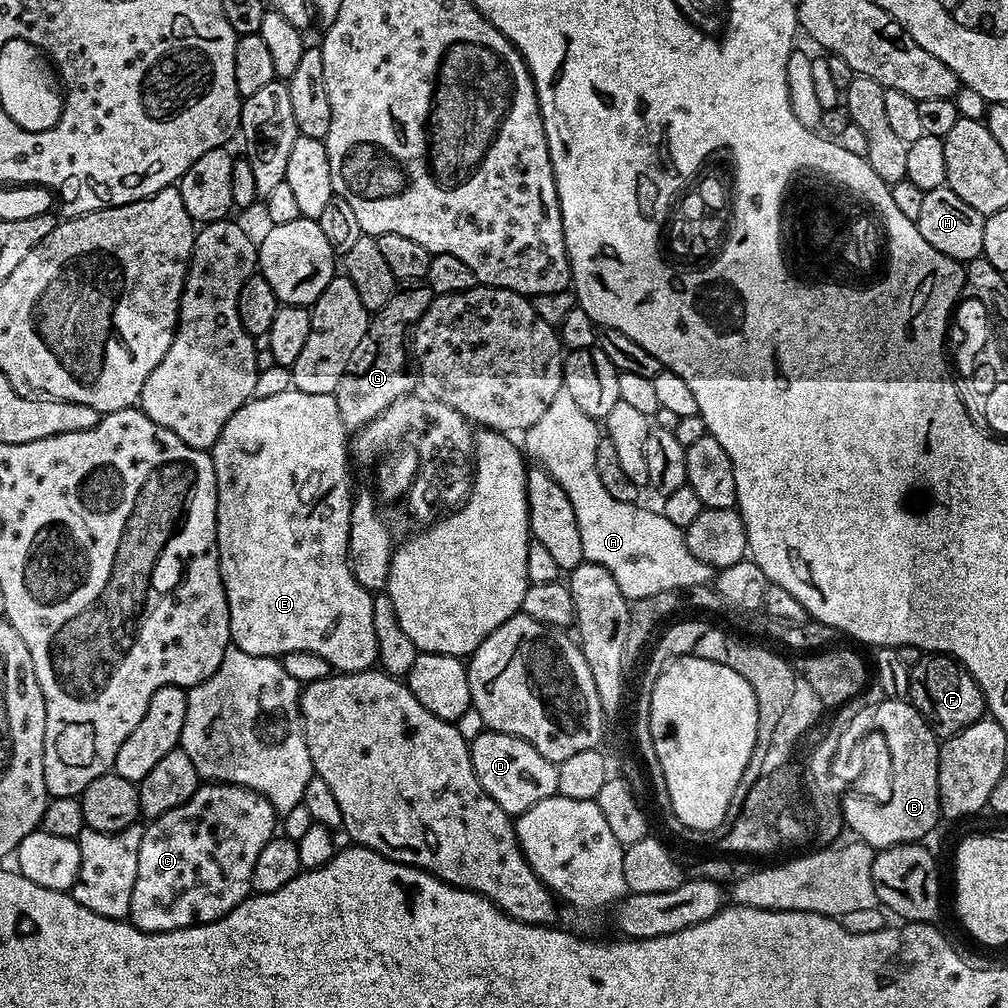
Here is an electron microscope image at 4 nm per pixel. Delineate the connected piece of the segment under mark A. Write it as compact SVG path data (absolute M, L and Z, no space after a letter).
M561 391L554 394L554 402L546 409L546 414L534 422L527 432L523 433L522 444L527 455L533 456L535 463L545 468L566 490L566 498L570 498L570 506L574 506L574 518L578 518L578 534L582 534L582 550L585 561L596 563L605 567L614 576L618 588L629 602L635 602L642 598L650 598L650 594L662 594L663 592L678 592L708 584L713 579L714 570L706 566L706 562L698 562L694 554L686 546L684 529L674 526L670 518L664 516L663 511L651 512L648 508L640 508L639 503L627 504L618 502L618 498L610 498L610 493L602 487L602 481L598 478L598 470L594 466L594 450L598 450L598 442L602 439L602 428L591 416L587 416L574 402L570 393Z

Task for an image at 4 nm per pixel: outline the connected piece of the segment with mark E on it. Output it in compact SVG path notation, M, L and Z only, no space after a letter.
M293 390L286 394L273 394L271 398L253 398L229 418L222 434L218 434L216 445L210 449L216 479L216 545L220 555L220 577L224 583L230 614L231 643L246 654L283 658L294 650L306 650L310 654L326 658L326 662L330 662L330 666L337 673L366 672L377 663L373 593L366 591L358 578L354 578L348 561L354 488L348 485L350 432L348 436L344 416L345 413L338 406L333 394L306 394Z

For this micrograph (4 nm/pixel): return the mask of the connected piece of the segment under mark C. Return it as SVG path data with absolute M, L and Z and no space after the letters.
M215 782L201 783L200 789L192 795L182 806L162 814L158 819L151 821L142 834L142 846L138 846L138 878L134 878L134 894L130 894L130 922L143 932L169 932L179 928L189 928L195 924L209 924L220 920L226 913L234 911L238 905L247 900L252 892L252 875L254 862L258 854L262 854L262 846L270 842L278 828L278 814L270 801L261 792L244 788L241 784L218 784Z

